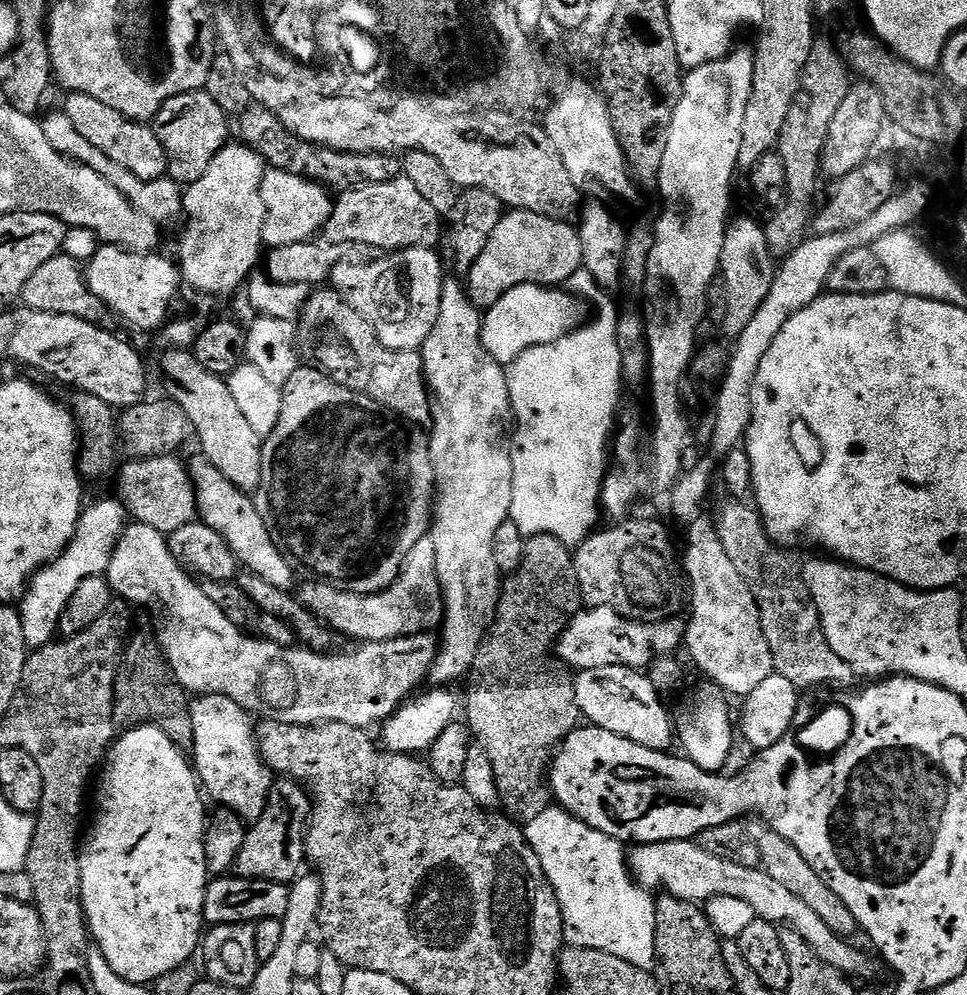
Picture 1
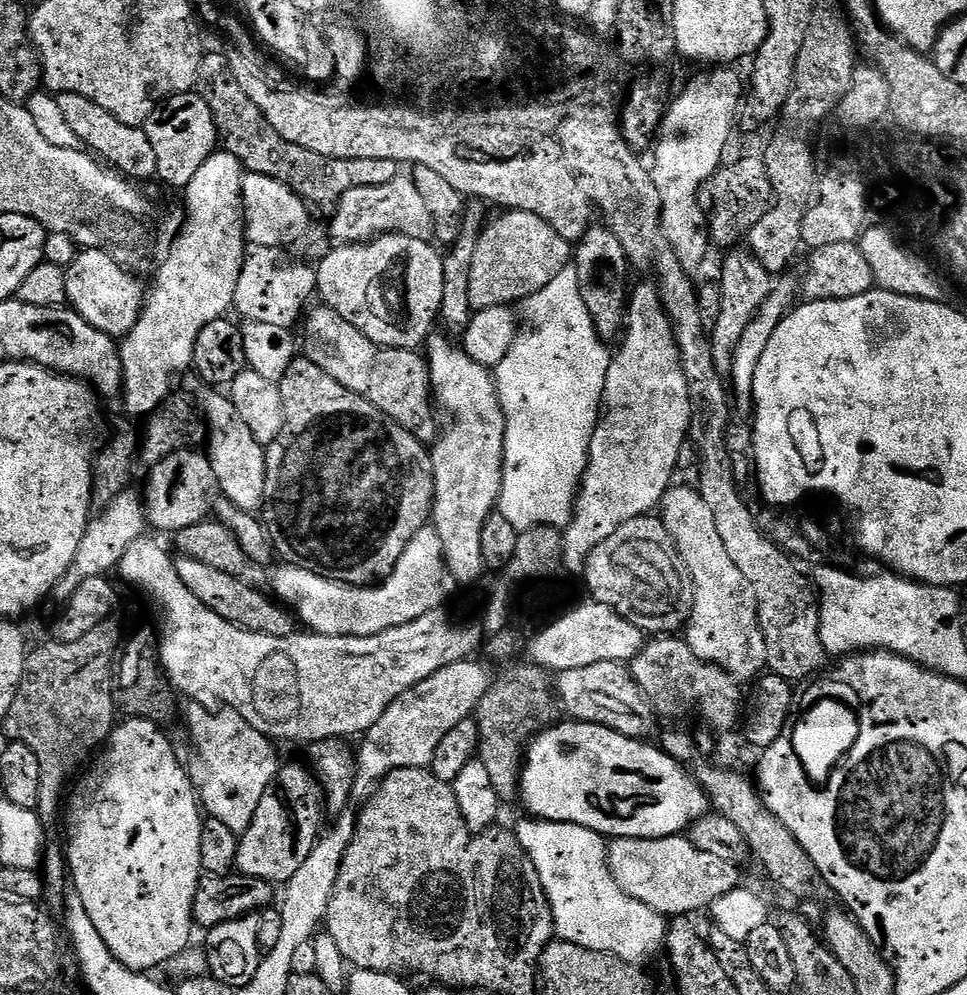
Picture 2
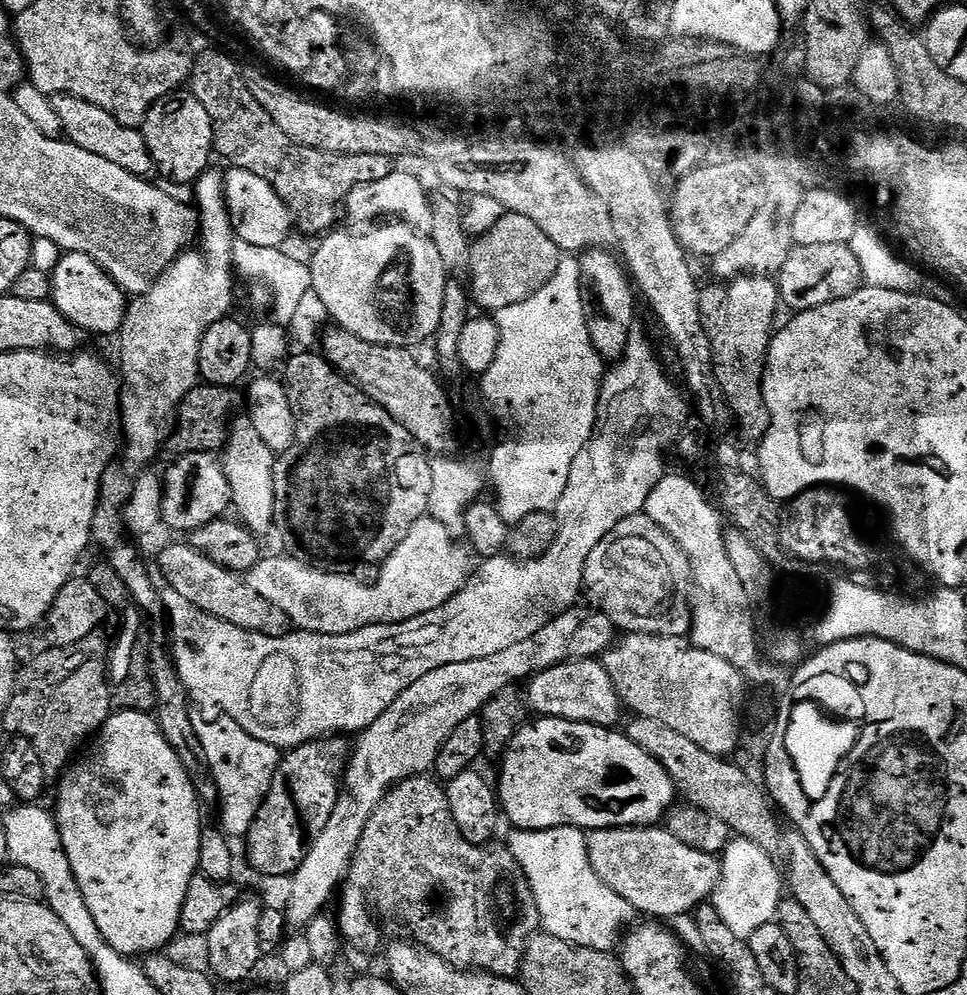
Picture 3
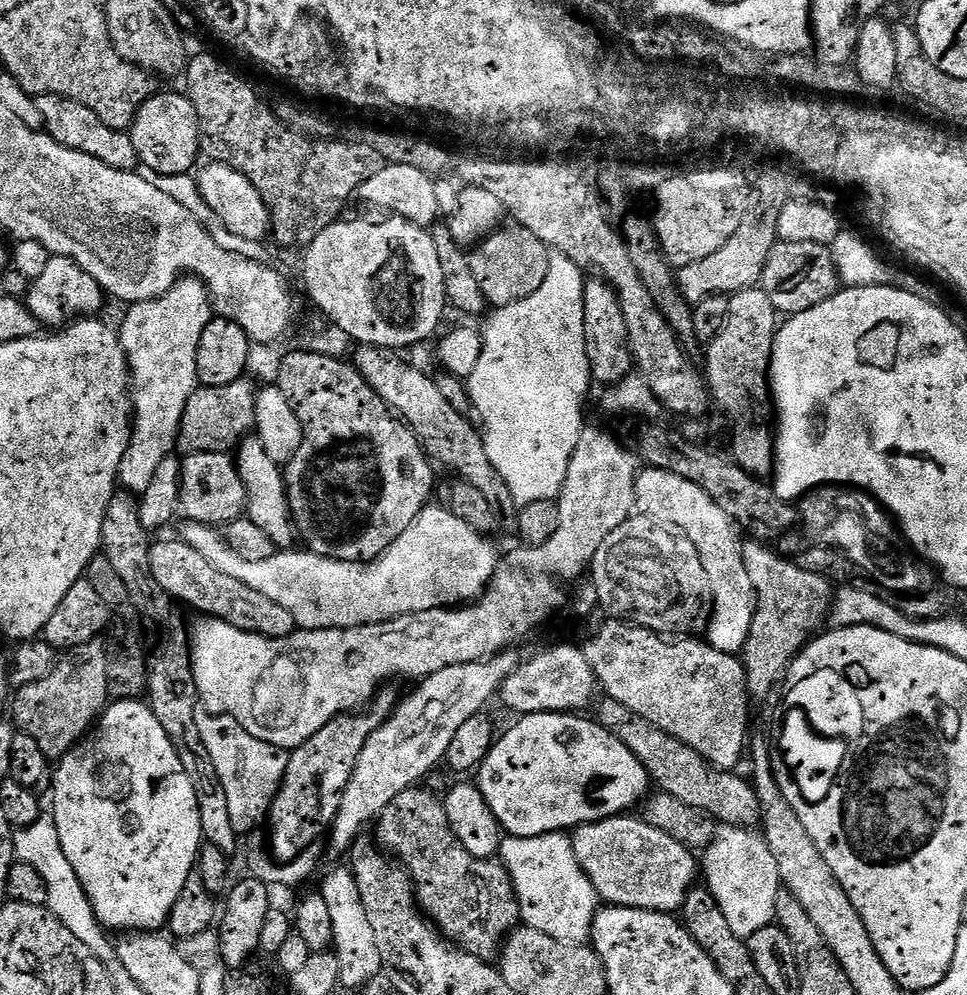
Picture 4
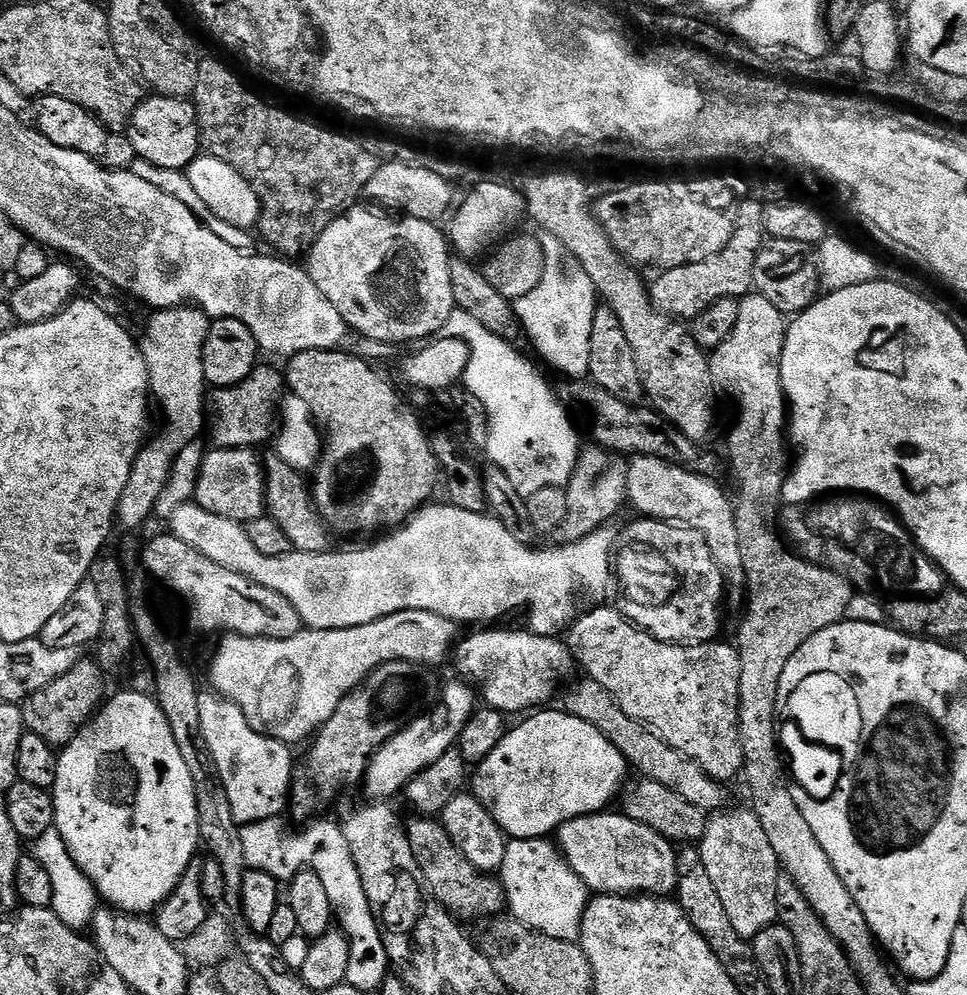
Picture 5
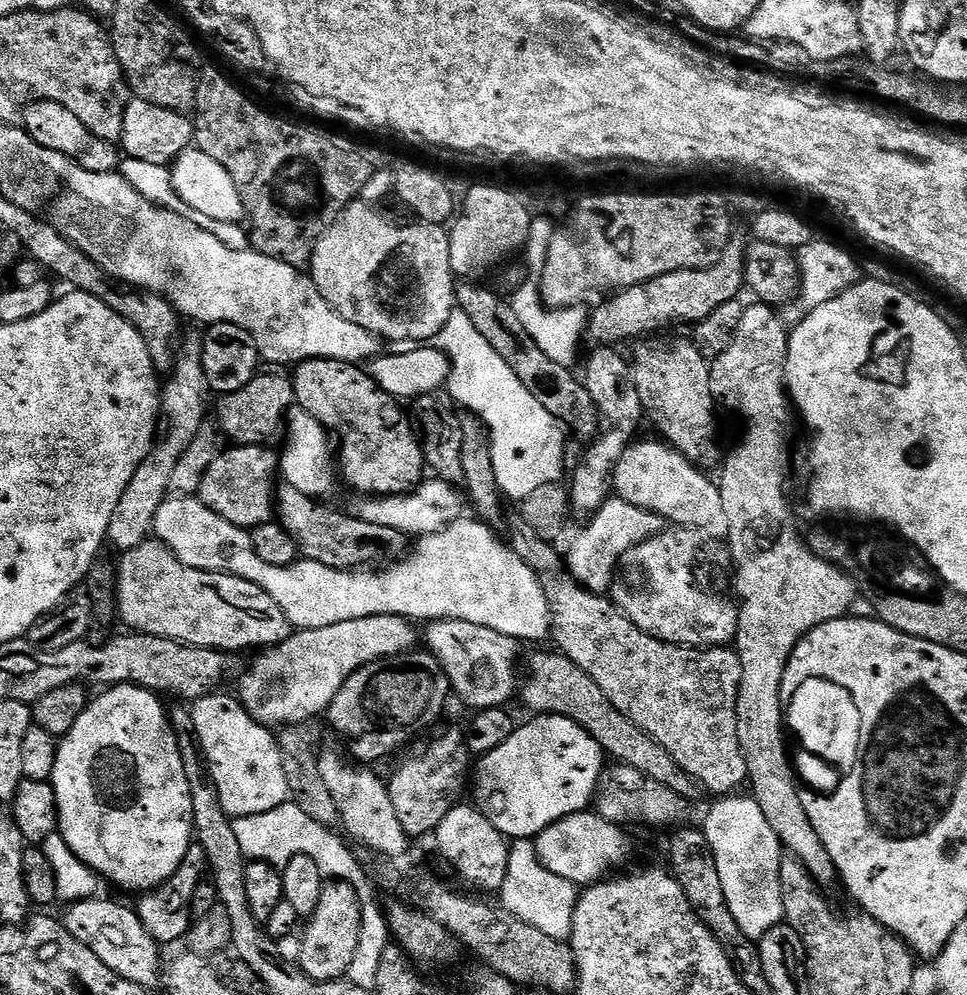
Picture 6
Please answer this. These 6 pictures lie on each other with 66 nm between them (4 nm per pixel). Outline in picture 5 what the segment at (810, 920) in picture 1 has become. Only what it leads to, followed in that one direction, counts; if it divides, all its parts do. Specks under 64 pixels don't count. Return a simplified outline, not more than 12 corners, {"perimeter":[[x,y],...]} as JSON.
{"perimeter":[[619,811],[558,830],[596,894],[671,897],[677,849]]}

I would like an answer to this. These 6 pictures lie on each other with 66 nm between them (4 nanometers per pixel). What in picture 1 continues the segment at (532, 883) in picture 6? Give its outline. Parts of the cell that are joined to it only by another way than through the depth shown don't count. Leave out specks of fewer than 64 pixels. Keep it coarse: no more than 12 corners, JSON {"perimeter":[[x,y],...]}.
{"perimeter":[[559,806],[523,830],[565,941],[656,968],[625,845]]}

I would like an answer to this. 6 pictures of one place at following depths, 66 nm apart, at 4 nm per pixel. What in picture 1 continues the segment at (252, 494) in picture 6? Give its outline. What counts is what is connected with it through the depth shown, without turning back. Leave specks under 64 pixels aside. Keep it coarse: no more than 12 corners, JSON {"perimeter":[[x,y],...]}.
{"perimeter":[[176,454],[132,458],[115,495],[135,523],[167,534],[197,519]]}

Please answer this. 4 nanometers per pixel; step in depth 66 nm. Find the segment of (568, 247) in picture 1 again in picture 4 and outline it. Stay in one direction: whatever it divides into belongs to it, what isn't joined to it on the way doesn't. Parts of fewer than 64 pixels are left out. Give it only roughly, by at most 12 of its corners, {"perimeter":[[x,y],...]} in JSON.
{"perimeter":[[519,226],[497,228],[468,257],[489,305],[530,298],[550,250]]}

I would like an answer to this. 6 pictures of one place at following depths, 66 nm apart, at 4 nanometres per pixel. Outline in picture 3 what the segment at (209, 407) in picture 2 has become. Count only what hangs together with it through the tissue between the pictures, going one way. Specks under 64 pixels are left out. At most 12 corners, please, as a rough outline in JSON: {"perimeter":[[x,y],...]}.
{"perimeter":[[247,414],[222,453],[232,508],[245,528],[276,522],[277,453]]}

